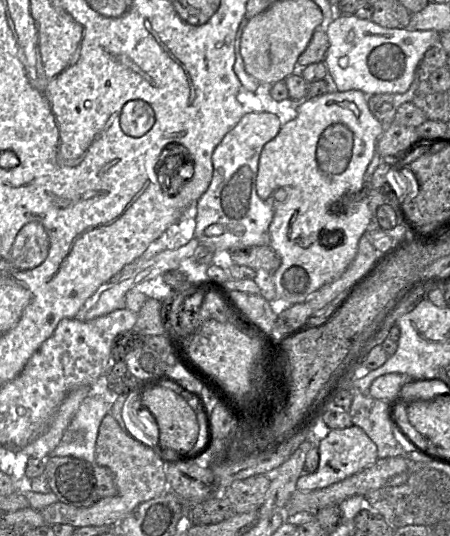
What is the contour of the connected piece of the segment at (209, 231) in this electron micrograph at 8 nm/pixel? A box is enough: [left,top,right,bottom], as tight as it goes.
[194,113,281,261]

